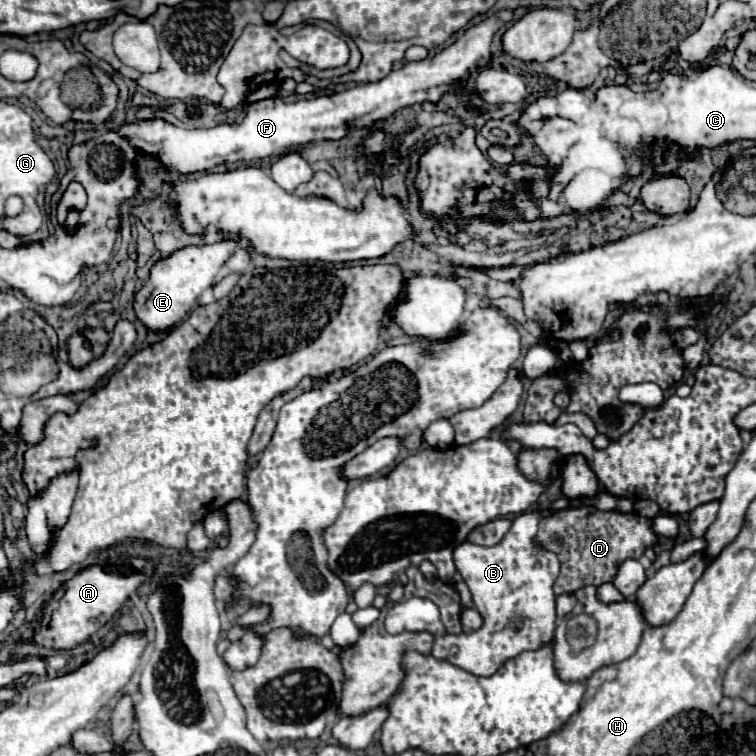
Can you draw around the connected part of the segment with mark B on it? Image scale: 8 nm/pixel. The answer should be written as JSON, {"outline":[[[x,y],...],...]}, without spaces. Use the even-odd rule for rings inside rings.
{"outline":[[[528,510],[514,520],[508,534],[496,546],[488,548],[462,542],[454,548],[456,570],[470,588],[474,608],[482,614],[484,624],[476,632],[438,636],[432,648],[436,660],[446,660],[474,676],[492,676],[508,658],[514,658],[524,650],[536,650],[542,642],[554,638],[556,596],[552,586],[558,578],[558,558],[554,552],[540,550],[532,544],[540,520],[540,510]]]}

